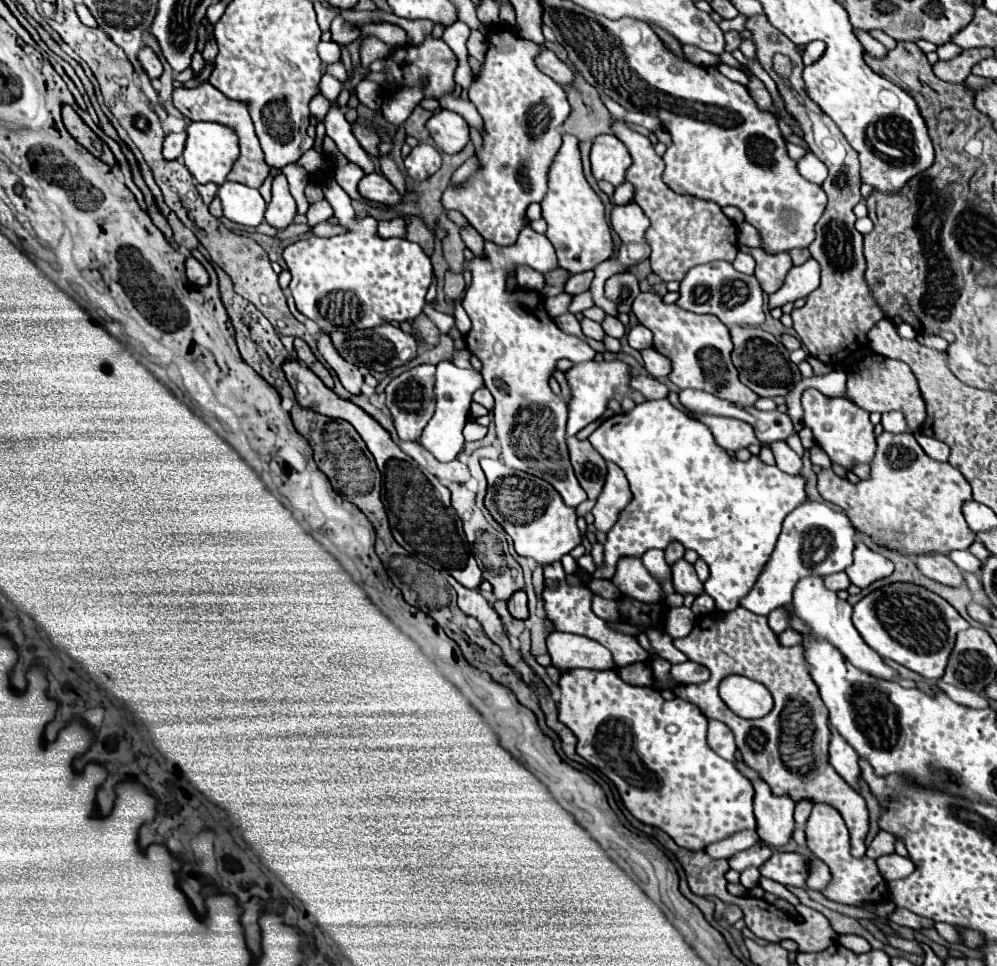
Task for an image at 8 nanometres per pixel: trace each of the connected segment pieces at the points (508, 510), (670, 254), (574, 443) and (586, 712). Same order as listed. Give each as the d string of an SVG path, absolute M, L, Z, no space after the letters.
M482 460L482 470L488 478L486 508L494 520L510 534L520 556L534 558L538 564L552 564L580 544L576 526L576 510L566 506L560 494L542 478L512 470L498 460Z
M624 122L614 124L614 134L626 144L630 156L632 156L632 166L626 170L626 182L634 186L634 202L644 210L644 214L650 218L650 228L646 230L646 244L650 246L650 268L654 274L658 274L664 282L670 280L682 280L684 274L698 264L708 264L714 260L728 260L732 262L736 258L736 226L730 222L722 210L714 202L706 202L700 198L694 198L690 194L678 194L674 192L666 182L662 182L662 172L664 172L664 162L660 156L656 156L654 146L650 144L648 138L642 134L630 130Z
M572 436L566 440L566 444L580 486L586 490L590 500L596 500L606 480L606 460L598 454L598 450L594 450L594 446L590 446L588 440L580 442Z
M572 668L572 670L564 670L560 674L558 686L562 690L562 698L558 704L558 712L560 712L560 722L564 722L578 738L578 746L576 752L588 760L592 766L596 766L602 774L606 774L614 786L618 788L624 806L630 810L630 814L650 826L656 826L660 830L664 830L678 846L686 848L686 850L704 850L708 844L712 842L720 842L724 838L728 838L730 834L736 834L740 830L756 830L756 820L752 814L752 798L754 798L754 790L752 790L752 782L748 778L744 778L728 760L720 758L708 744L706 744L706 716L700 712L700 708L696 704L690 704L678 696L664 696L662 690L658 688L638 688L638 686L630 686L626 684L616 670L588 670L588 668Z

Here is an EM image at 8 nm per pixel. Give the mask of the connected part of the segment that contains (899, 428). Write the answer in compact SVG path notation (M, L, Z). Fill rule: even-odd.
M888 412L888 414L882 414L882 426L884 430L888 432L904 432L908 430L906 426L906 420L900 412Z

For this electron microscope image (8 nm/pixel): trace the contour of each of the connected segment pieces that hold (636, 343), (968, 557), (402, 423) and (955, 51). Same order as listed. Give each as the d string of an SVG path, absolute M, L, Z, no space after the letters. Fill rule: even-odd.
M640 324L632 326L626 334L628 338L628 344L634 348L634 350L644 350L644 348L650 348L652 346L652 332Z
M952 550L948 554L948 558L960 568L960 570L968 570L968 572L978 572L980 570L980 560L976 556L972 556L968 550Z
M420 364L420 366L414 366L414 368L402 372L386 386L386 406L394 418L394 426L396 426L400 440L416 442L420 438L424 426L432 418L434 406L436 406L436 394L434 394L436 376L434 374L436 374L436 366Z
M946 42L946 44L938 46L936 52L938 52L938 56L940 56L942 60L950 60L950 58L954 58L954 56L960 54L960 48L958 48L956 44L952 44L952 42Z

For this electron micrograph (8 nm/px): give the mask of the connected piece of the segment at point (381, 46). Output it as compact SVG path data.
M366 38L364 44L362 44L362 48L360 48L362 66L368 68L374 62L374 58L384 58L386 54L390 54L390 50L392 48L388 44L384 44L382 40L378 40L378 38Z

